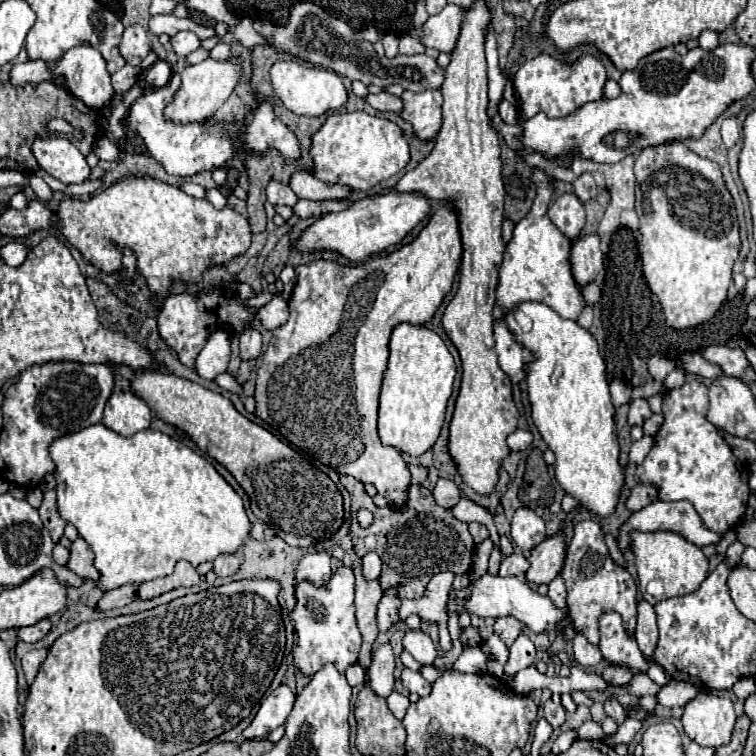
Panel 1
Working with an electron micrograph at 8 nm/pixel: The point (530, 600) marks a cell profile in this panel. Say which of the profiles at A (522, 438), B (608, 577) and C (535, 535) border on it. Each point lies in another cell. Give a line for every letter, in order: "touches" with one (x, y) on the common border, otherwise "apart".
A: apart
B: touches (569, 615)
C: apart

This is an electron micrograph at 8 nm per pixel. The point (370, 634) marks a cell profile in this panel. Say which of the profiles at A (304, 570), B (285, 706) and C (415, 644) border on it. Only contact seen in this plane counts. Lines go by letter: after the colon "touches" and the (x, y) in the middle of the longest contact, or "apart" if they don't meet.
A: apart
B: apart
C: apart

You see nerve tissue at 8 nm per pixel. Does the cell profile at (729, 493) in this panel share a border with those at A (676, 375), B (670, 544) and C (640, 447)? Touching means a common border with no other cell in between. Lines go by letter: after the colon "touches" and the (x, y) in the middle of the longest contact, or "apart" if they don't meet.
A: touches (678, 387)
B: apart
C: touches (648, 451)

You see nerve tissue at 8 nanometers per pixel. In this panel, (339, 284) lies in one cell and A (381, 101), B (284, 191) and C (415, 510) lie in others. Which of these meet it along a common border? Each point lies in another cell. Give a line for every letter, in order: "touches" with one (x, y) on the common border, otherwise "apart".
A: apart
B: apart
C: touches (403, 504)

